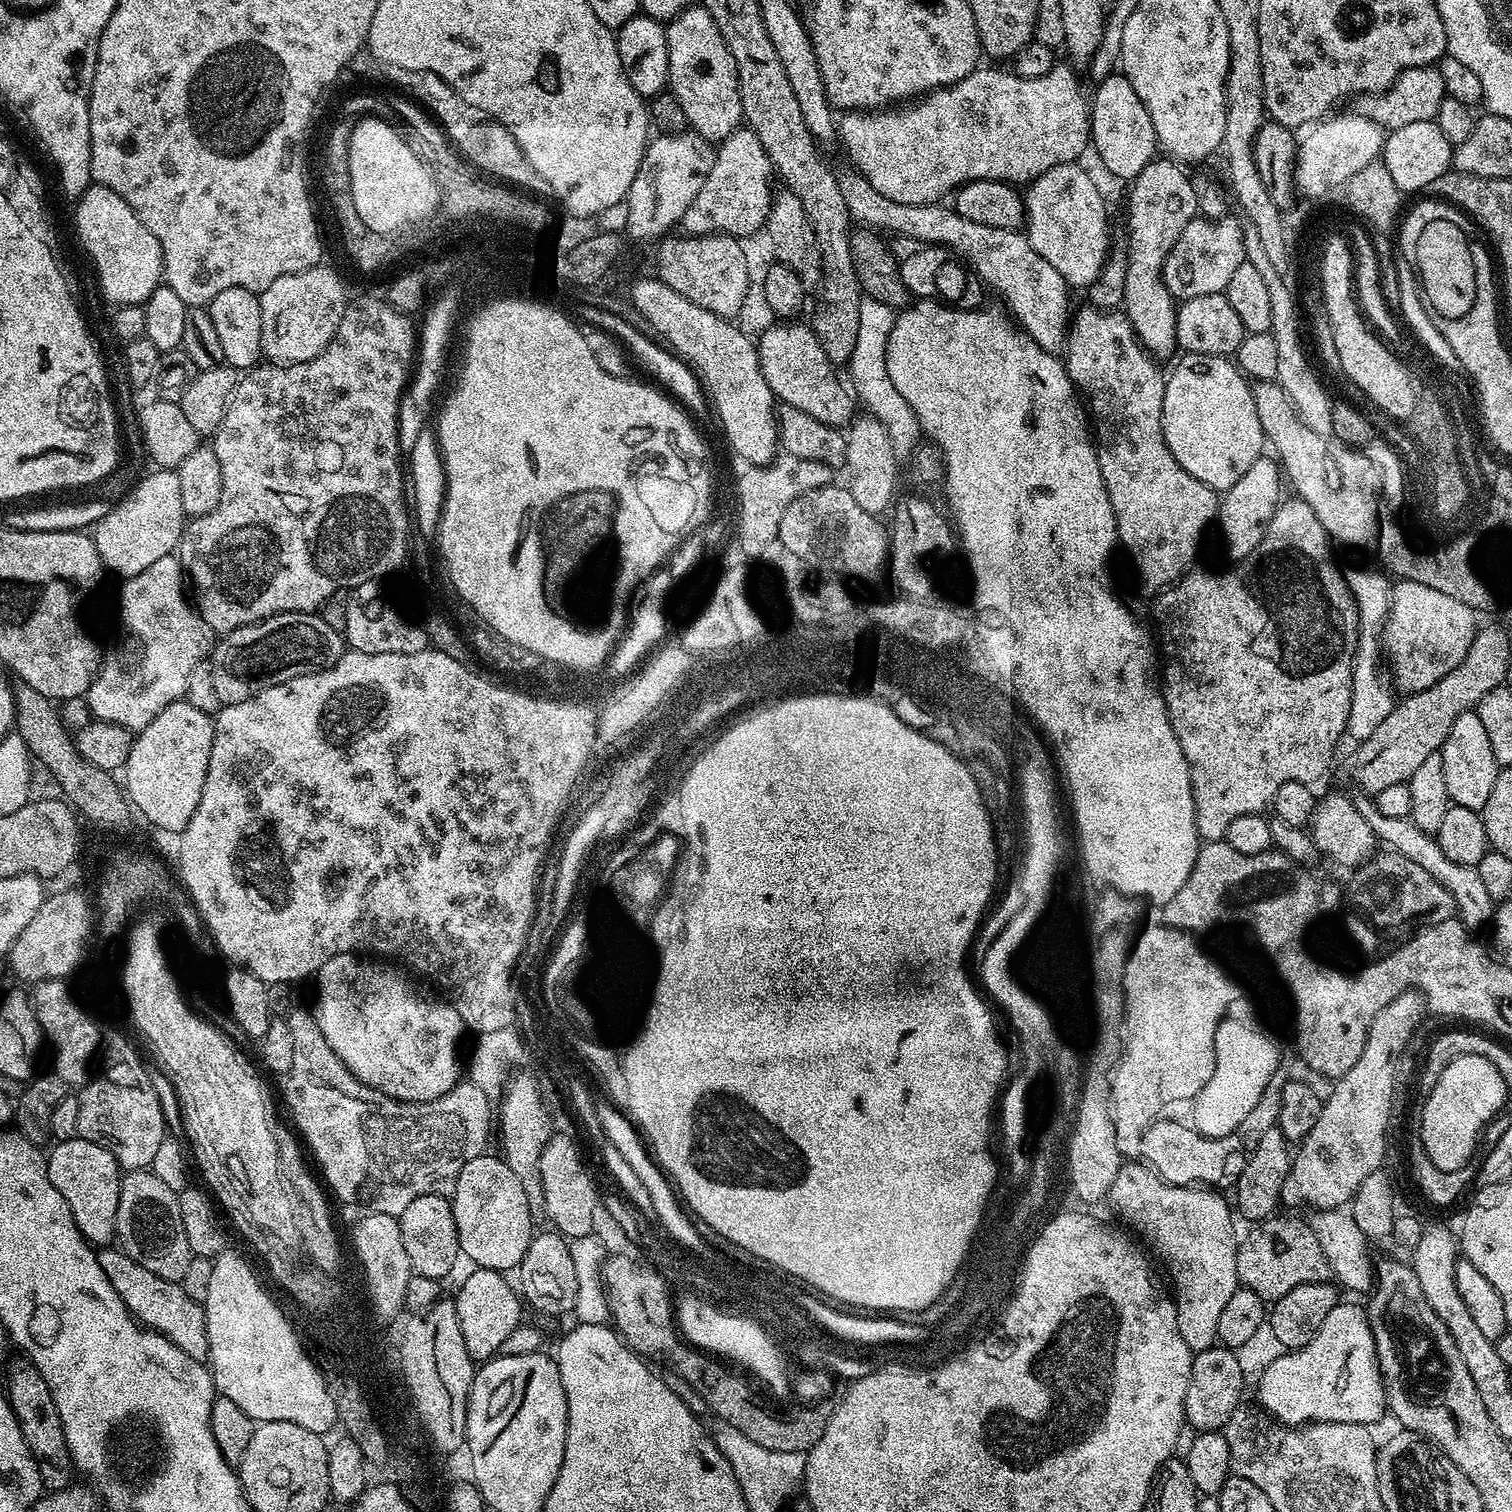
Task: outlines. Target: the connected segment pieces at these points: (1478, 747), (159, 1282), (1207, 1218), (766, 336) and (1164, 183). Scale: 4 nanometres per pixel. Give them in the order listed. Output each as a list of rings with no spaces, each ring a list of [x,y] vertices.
[[[1474,710],[1460,714],[1454,720],[1439,753],[1443,760],[1449,801],[1466,809],[1481,811],[1490,796],[1491,787],[1494,786],[1494,779],[1497,778],[1500,767],[1494,758],[1493,750],[1490,749],[1490,742],[1487,740],[1481,719]]]
[[[116,1246],[101,1247],[98,1255],[106,1278],[114,1290],[118,1290],[118,1298],[122,1298],[130,1315],[135,1316],[145,1328],[161,1332],[170,1342],[174,1342],[174,1346],[178,1346],[178,1350],[190,1354],[190,1358],[207,1361],[210,1342],[206,1338],[204,1305],[186,1294],[183,1283],[150,1274],[146,1266],[134,1262],[134,1258]]]
[[[1144,1162],[1121,1164],[1106,1200],[1116,1207],[1117,1214],[1126,1223],[1133,1224],[1148,1239],[1149,1246],[1160,1255],[1161,1262],[1168,1267],[1168,1272],[1172,1275],[1171,1287],[1174,1289],[1178,1330],[1188,1349],[1195,1354],[1213,1347],[1217,1343],[1218,1317],[1221,1316],[1226,1301],[1230,1299],[1230,1294],[1234,1294],[1234,1290],[1240,1284],[1236,1261],[1238,1233],[1233,1209],[1228,1209],[1227,1202],[1211,1187],[1168,1184]]]
[[[800,322],[772,323],[758,337],[762,374],[773,397],[781,405],[789,404],[810,414],[810,418],[818,418],[818,422],[826,422],[831,428],[843,429],[856,419],[857,401],[845,385],[845,389],[840,385],[840,380],[836,377],[837,369],[818,342],[811,323],[796,323]]]
[[[1171,158],[1151,160],[1131,181],[1128,192],[1128,248],[1126,255],[1126,282],[1122,311],[1132,323],[1136,337],[1145,352],[1153,357],[1168,356],[1177,351],[1176,309],[1177,301],[1166,290],[1164,263],[1174,250],[1182,230],[1198,216],[1198,188],[1177,161]]]

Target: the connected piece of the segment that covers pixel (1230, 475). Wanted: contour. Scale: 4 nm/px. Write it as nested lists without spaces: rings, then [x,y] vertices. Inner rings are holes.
[[[1193,352],[1181,357],[1176,369],[1167,373],[1164,385],[1162,427],[1166,446],[1170,454],[1178,458],[1178,466],[1182,466],[1186,474],[1223,494],[1230,486],[1234,486],[1234,482],[1238,482],[1238,478],[1242,478],[1242,474],[1246,474],[1246,470],[1250,470],[1254,461],[1261,459],[1263,452],[1260,451],[1266,448],[1262,422],[1258,422],[1258,410],[1252,397],[1252,384],[1229,357]]]

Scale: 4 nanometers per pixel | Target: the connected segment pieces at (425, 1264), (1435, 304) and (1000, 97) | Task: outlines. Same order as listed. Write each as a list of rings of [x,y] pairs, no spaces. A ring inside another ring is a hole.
[[[431,1192],[414,1198],[399,1216],[402,1230],[402,1246],[406,1246],[406,1258],[417,1276],[443,1281],[452,1272],[456,1259],[461,1259],[458,1230],[452,1213],[452,1201],[447,1195]]]
[[[1435,220],[1422,230],[1414,253],[1414,267],[1418,284],[1427,307],[1436,316],[1460,318],[1470,310],[1475,298],[1474,264],[1471,261],[1473,245],[1468,245],[1463,227],[1449,220]]]
[[[1057,62],[1052,65],[1047,76],[1030,78],[1029,80],[1025,80],[1023,76],[1017,76],[1015,71],[1012,70],[1003,72],[1000,69],[1003,67],[1000,66],[992,66],[996,68],[984,67],[977,66],[965,80],[960,80],[957,84],[951,84],[949,88],[938,88],[934,92],[919,97],[915,102],[901,107],[899,110],[845,111],[838,120],[838,136],[842,144],[848,147],[848,156],[852,159],[851,167],[855,171],[862,173],[870,182],[870,186],[874,186],[874,190],[878,190],[878,194],[886,194],[886,198],[890,198],[894,202],[902,202],[903,204],[935,204],[943,201],[945,199],[944,195],[948,191],[949,195],[953,190],[959,188],[960,185],[968,184],[971,180],[1003,180],[1013,186],[1027,186],[1042,174],[1046,174],[1046,170],[1050,170],[1054,166],[1077,163],[1081,159],[1079,156],[1084,151],[1089,151],[1090,133],[1092,131],[1090,100],[1086,92],[1084,96],[1084,88],[1080,85],[1079,78],[1076,77],[1077,69],[1071,63],[1065,62],[1063,64],[1063,62]]]

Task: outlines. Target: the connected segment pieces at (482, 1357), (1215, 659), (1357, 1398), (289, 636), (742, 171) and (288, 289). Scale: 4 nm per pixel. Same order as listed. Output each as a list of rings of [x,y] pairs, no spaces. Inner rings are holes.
[[[476,1268],[460,1284],[454,1293],[456,1301],[456,1317],[458,1326],[462,1326],[462,1342],[472,1355],[473,1361],[487,1362],[499,1353],[502,1342],[514,1331],[514,1326],[522,1322],[520,1304],[522,1296],[508,1281],[503,1272],[495,1272],[489,1268]]]
[[[1299,498],[1285,499],[1283,503],[1277,507],[1275,514],[1272,515],[1271,522],[1268,523],[1268,529],[1264,531],[1264,537],[1254,550],[1250,550],[1250,554],[1246,554],[1241,560],[1235,561],[1225,572],[1192,572],[1181,575],[1176,583],[1163,589],[1151,601],[1152,616],[1156,619],[1156,632],[1158,637],[1158,648],[1164,651],[1164,660],[1162,656],[1162,672],[1164,668],[1164,680],[1162,676],[1162,695],[1166,702],[1166,710],[1170,718],[1170,726],[1174,730],[1174,734],[1178,738],[1178,742],[1182,746],[1182,754],[1188,763],[1188,773],[1192,779],[1192,797],[1194,798],[1194,806],[1196,807],[1196,832],[1199,834],[1201,841],[1204,842],[1220,842],[1223,841],[1226,834],[1226,826],[1230,826],[1230,822],[1234,822],[1234,818],[1242,818],[1242,814],[1254,814],[1255,812],[1263,813],[1265,809],[1271,805],[1274,794],[1278,794],[1281,786],[1286,786],[1286,782],[1302,782],[1303,784],[1315,785],[1315,780],[1320,780],[1328,772],[1328,767],[1332,764],[1332,755],[1336,752],[1336,747],[1340,744],[1340,735],[1345,735],[1348,727],[1348,715],[1350,714],[1350,698],[1352,697],[1352,667],[1356,661],[1356,643],[1360,637],[1360,615],[1356,609],[1356,599],[1352,597],[1352,592],[1348,589],[1348,582],[1345,573],[1336,569],[1336,564],[1332,561],[1332,552],[1328,549],[1330,545],[1330,537],[1328,531],[1322,526],[1322,522],[1318,522],[1318,518],[1314,514],[1314,510],[1310,510],[1310,506],[1306,501]]]
[[[1337,1302],[1334,1310],[1326,1314],[1318,1334],[1310,1338],[1304,1348],[1285,1351],[1284,1356],[1272,1360],[1264,1368],[1256,1384],[1256,1396],[1267,1415],[1289,1426],[1303,1426],[1313,1422],[1350,1422],[1351,1424],[1375,1425],[1380,1415],[1385,1415],[1384,1379],[1380,1376],[1380,1364],[1376,1360],[1374,1334],[1368,1325],[1368,1314],[1356,1304]]]
[[[279,612],[277,616],[267,616],[257,624],[247,624],[238,630],[227,633],[220,645],[215,645],[210,656],[214,670],[214,686],[218,689],[221,705],[237,704],[251,696],[257,696],[270,686],[278,686],[282,682],[290,682],[290,678],[298,678],[302,674],[320,672],[338,662],[338,658],[346,651],[346,641],[341,632],[334,630],[324,621],[323,615],[316,612]]]
[[[747,126],[737,128],[725,140],[719,141],[714,166],[710,170],[710,174],[706,174],[706,182],[702,182],[702,190],[698,190],[698,198],[694,198],[694,202],[690,202],[686,214],[680,219],[679,227],[690,236],[723,234],[743,238],[754,235],[765,227],[768,212],[772,208],[774,199],[772,176],[774,180],[772,159],[768,157],[768,152],[762,146],[758,134],[754,134]]]
[[[317,266],[298,274],[286,274],[259,293],[262,306],[263,355],[278,364],[301,364],[312,360],[334,338],[344,317],[344,284],[332,268]]]

